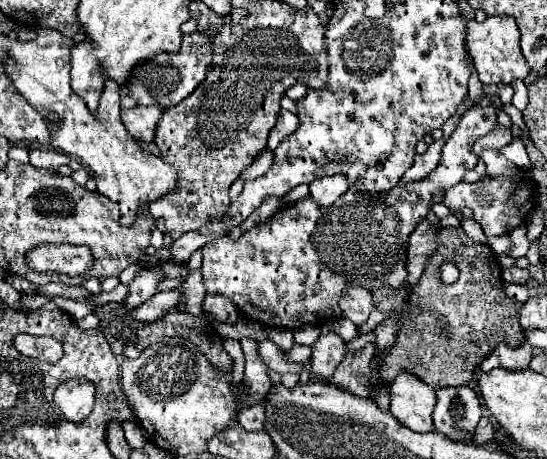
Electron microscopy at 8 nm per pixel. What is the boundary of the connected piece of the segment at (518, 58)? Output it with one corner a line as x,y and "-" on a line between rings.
489,16
485,22
477,22
475,18
467,22
467,46
469,54
473,58
475,70
479,72
479,80
483,84
499,84
519,78
525,80
529,74
529,66
521,54
519,48
519,28
515,24
515,18
509,16

